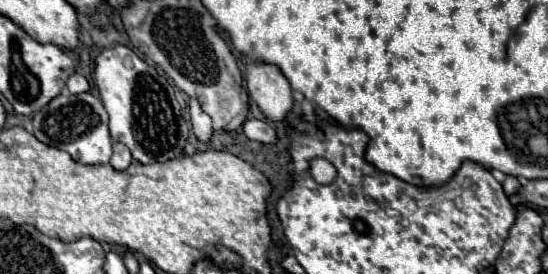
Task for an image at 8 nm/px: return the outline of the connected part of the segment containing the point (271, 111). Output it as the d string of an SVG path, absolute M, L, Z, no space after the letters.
M249 61L245 71L249 95L263 115L273 121L283 121L293 107L293 97L291 85L285 75L281 75L281 69L271 63Z

